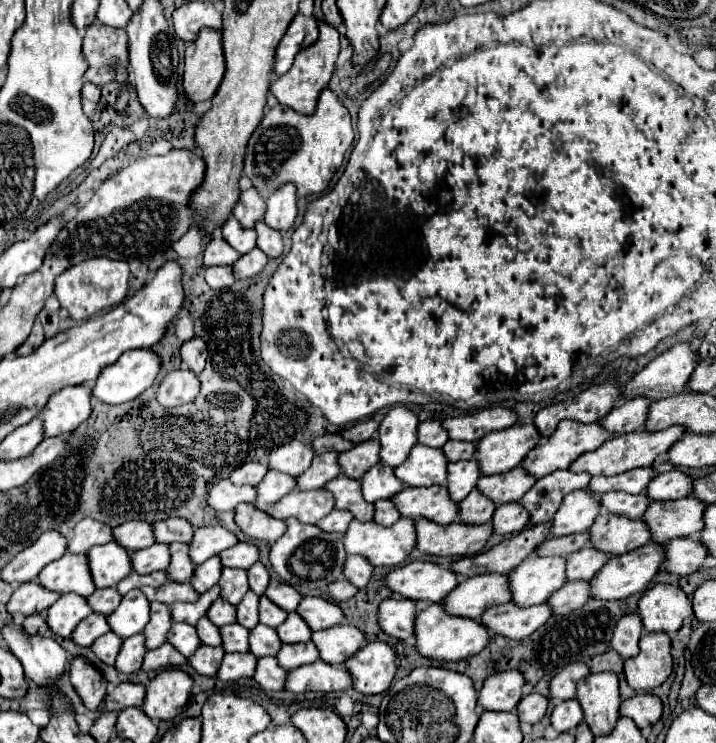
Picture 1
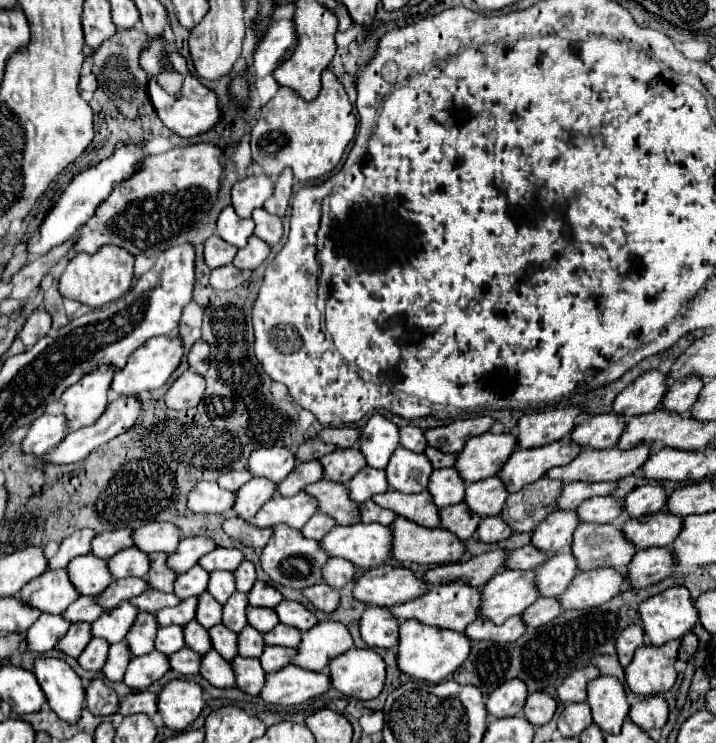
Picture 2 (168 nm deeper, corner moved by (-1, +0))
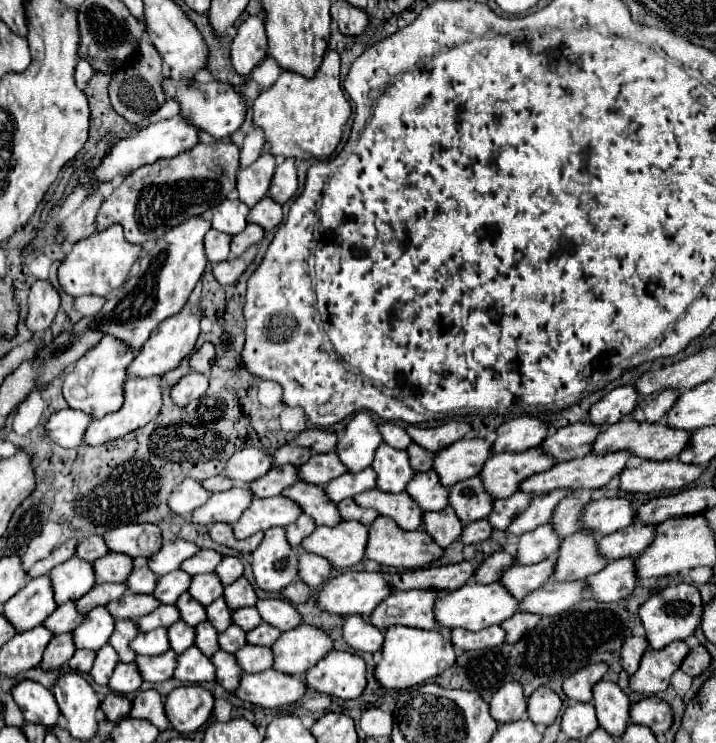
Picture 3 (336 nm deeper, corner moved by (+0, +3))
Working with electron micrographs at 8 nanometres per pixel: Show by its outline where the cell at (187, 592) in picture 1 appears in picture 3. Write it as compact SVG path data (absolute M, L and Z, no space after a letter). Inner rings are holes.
M124 594L120 600L114 600L106 606L106 610L116 618L116 620L138 620L140 616L152 612L156 608L156 598L152 594L136 596L136 594Z

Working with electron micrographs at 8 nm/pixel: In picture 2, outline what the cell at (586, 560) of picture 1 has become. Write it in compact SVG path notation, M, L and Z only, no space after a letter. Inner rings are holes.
M573 553L553 555L537 569L537 589L543 597L559 597L565 593L577 571L579 567Z

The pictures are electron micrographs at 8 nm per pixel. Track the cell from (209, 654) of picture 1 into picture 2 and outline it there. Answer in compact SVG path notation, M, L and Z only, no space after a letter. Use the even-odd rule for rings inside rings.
M183 647L181 651L177 651L169 657L169 663L171 663L171 669L175 669L183 675L195 675L201 669L201 659L203 659L203 655L199 655L197 651Z

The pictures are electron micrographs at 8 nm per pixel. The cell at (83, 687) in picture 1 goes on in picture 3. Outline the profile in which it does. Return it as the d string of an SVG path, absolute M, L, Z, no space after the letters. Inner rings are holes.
M112 692L112 694L108 694L108 696L104 698L104 702L102 702L100 708L102 708L102 712L106 714L106 718L116 724L116 722L124 720L124 718L130 714L132 702L130 702L126 696L116 696L116 694Z

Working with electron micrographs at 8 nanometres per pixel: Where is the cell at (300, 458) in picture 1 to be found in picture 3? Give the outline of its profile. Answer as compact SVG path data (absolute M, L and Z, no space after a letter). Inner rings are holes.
M242 448L240 452L234 452L226 466L224 466L224 476L238 484L248 484L252 480L258 480L272 468L272 460L268 454L264 454L258 448Z

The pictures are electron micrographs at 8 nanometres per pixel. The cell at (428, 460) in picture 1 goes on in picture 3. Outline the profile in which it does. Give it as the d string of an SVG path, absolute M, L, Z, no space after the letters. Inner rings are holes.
M380 444L376 450L372 470L376 472L376 488L382 492L402 492L408 480L414 476L408 464L408 454L384 444Z

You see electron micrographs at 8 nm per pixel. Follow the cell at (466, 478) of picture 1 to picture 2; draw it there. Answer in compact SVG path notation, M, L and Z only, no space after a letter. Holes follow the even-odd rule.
M455 467L435 469L429 479L427 489L433 495L435 505L441 509L447 505L461 503L465 499L465 481L461 479L461 475Z

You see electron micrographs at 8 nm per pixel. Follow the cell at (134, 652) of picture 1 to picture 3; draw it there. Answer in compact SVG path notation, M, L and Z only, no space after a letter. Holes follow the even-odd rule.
M106 644L104 648L100 648L100 650L96 652L96 660L94 660L94 666L92 666L92 670L90 670L92 680L94 680L96 684L100 684L100 686L108 684L108 680L110 680L110 676L112 676L112 672L114 672L114 666L116 666L116 664L118 664L116 654L112 652L112 646Z

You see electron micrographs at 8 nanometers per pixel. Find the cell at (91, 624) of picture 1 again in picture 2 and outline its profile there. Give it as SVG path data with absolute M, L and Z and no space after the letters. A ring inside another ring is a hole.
M73 623L67 631L67 635L57 643L57 647L71 657L79 657L87 643L91 641L91 625L89 623Z

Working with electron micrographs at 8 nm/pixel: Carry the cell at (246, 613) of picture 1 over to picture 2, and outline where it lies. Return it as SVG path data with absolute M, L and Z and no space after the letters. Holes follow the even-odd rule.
M239 591L233 593L229 601L223 605L223 625L235 633L243 631L247 627L247 615L245 615L247 605L249 601L245 593L239 593Z

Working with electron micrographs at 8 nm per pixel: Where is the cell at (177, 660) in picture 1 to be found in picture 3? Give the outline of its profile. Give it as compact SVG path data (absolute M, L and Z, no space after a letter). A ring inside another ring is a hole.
M116 664L114 674L108 682L110 690L116 694L122 694L122 696L136 692L140 688L140 684L142 684L140 674L136 672L136 668L132 668L132 664Z

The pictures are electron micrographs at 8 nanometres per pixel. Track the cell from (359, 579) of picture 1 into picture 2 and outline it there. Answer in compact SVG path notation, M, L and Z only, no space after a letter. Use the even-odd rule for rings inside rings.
M331 557L325 565L325 583L329 583L333 589L345 587L349 581L355 579L357 567L341 557Z

